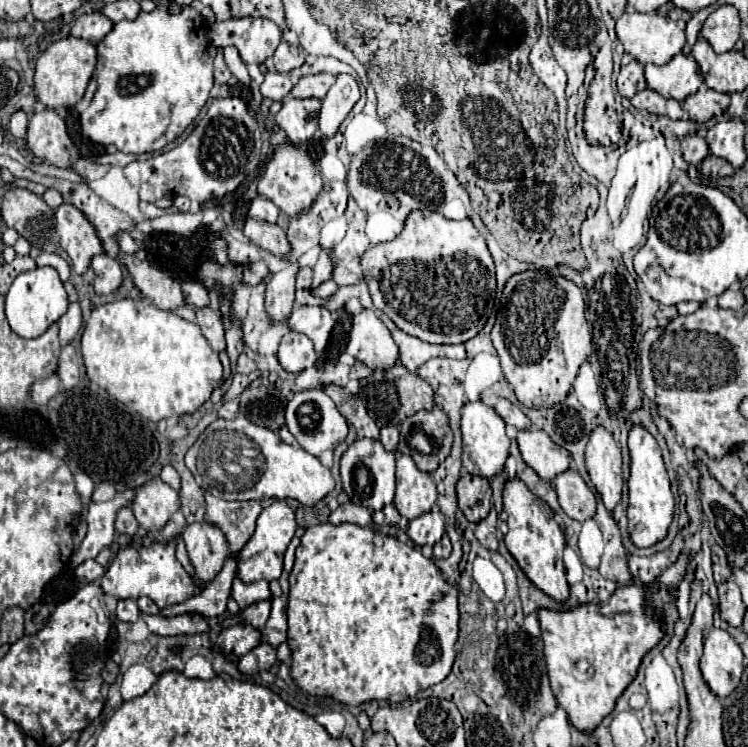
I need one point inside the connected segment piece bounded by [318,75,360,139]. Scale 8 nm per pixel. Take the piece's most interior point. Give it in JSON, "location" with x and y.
{"location":[339,101]}

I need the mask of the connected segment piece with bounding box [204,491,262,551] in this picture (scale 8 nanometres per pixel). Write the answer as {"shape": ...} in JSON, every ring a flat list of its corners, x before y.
{"shape":[[208,491,204,493,206,499,206,521,214,527,222,529,230,551,238,551,246,539,254,533,254,523,262,511,258,501,224,501,216,499]]}

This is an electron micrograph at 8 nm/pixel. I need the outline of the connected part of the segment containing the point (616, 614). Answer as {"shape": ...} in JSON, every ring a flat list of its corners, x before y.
{"shape":[[618,587,610,603,582,603,570,611,538,609,544,659,550,687,562,703,570,723,580,731,592,731,616,705,616,699,636,677,646,651,660,643,662,623,644,605,644,587]]}

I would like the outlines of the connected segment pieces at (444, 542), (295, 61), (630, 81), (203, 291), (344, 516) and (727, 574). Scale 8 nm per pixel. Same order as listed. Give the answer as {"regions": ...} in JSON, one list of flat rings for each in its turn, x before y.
{"regions":[[[444,535,436,545,434,545,434,557,436,559,446,559,450,555,452,547,450,547,450,539]],[[282,41,272,59,274,59,274,65,276,65,278,71,288,73,288,71,292,71,292,69,296,69,304,63,306,53,302,51,302,47,296,47,296,45,290,45,290,43]],[[638,61,628,63,626,67,621,67,618,75,618,93,622,97,634,97,638,91,646,89,646,79,644,79,644,65]],[[184,281,182,283,182,289,186,291,186,301,190,305,196,305,196,307,208,307,210,305,210,295,208,295,208,289,196,281]],[[344,503,340,505,336,511,332,511,330,515,330,523,332,525,340,525,340,523,354,523,360,527,368,527,372,523,372,515,366,507,362,505,354,505,354,503]],[[716,563,712,569,714,569,714,581,716,583,724,583,732,577,732,569,728,563]]]}

